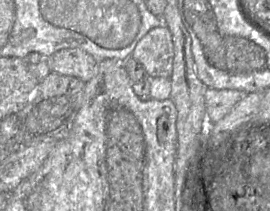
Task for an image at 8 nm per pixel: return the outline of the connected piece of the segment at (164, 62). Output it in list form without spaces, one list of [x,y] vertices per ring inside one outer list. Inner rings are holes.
[[[165,24],[151,29],[135,46],[131,57],[146,71],[147,77],[169,78],[172,74],[174,48]]]

